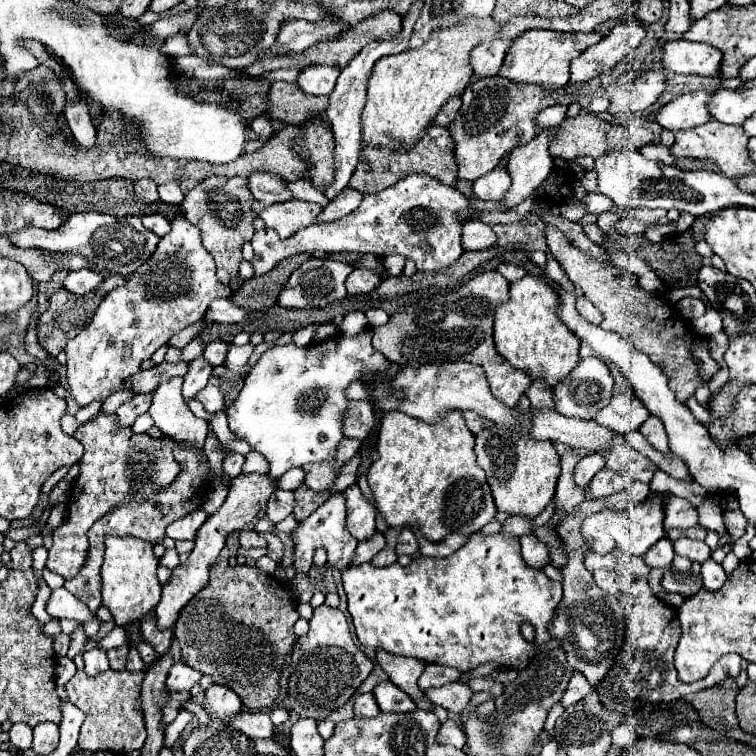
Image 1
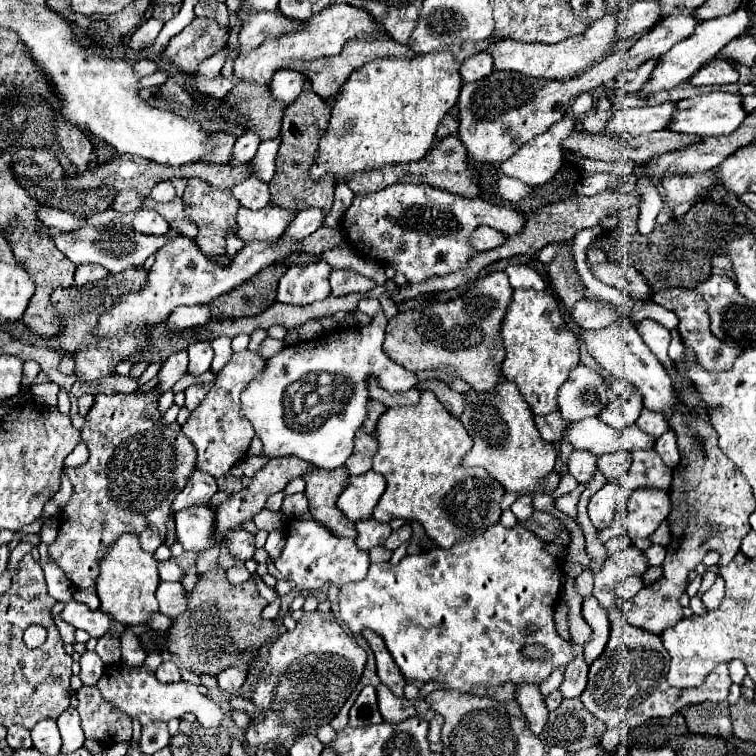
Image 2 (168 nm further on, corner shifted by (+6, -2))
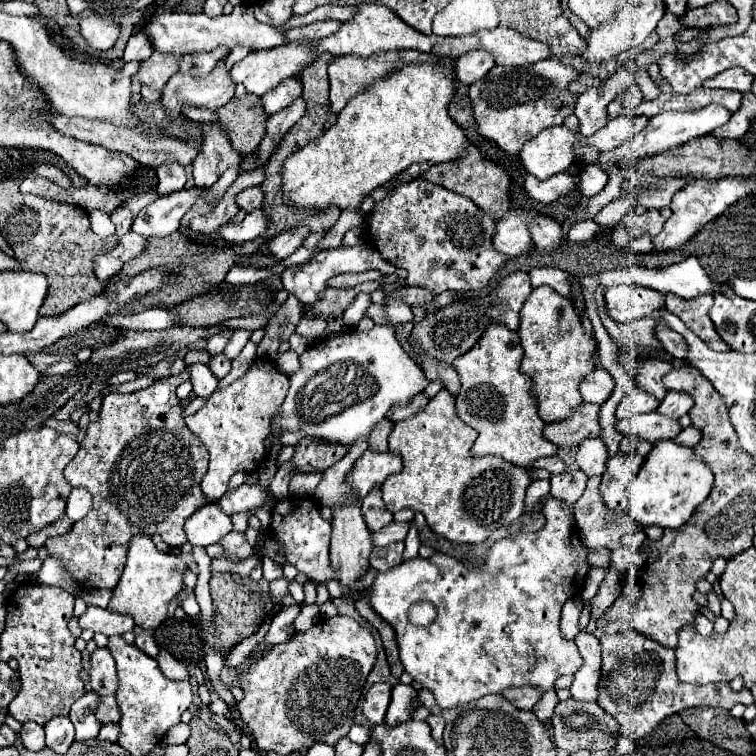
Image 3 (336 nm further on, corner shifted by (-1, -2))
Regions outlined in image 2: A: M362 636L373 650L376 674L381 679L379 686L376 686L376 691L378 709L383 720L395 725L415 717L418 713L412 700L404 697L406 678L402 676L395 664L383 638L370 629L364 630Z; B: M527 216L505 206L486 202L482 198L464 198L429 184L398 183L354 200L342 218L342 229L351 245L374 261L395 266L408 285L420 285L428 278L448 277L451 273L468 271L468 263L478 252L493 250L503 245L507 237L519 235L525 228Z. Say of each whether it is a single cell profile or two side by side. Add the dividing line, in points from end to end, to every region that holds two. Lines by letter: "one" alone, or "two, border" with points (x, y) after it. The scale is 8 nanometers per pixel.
A: two, border (381, 683), (397, 695), (403, 697)
B: two, border (506, 237), (498, 228), (480, 225), (469, 236), (469, 242), (478, 251)

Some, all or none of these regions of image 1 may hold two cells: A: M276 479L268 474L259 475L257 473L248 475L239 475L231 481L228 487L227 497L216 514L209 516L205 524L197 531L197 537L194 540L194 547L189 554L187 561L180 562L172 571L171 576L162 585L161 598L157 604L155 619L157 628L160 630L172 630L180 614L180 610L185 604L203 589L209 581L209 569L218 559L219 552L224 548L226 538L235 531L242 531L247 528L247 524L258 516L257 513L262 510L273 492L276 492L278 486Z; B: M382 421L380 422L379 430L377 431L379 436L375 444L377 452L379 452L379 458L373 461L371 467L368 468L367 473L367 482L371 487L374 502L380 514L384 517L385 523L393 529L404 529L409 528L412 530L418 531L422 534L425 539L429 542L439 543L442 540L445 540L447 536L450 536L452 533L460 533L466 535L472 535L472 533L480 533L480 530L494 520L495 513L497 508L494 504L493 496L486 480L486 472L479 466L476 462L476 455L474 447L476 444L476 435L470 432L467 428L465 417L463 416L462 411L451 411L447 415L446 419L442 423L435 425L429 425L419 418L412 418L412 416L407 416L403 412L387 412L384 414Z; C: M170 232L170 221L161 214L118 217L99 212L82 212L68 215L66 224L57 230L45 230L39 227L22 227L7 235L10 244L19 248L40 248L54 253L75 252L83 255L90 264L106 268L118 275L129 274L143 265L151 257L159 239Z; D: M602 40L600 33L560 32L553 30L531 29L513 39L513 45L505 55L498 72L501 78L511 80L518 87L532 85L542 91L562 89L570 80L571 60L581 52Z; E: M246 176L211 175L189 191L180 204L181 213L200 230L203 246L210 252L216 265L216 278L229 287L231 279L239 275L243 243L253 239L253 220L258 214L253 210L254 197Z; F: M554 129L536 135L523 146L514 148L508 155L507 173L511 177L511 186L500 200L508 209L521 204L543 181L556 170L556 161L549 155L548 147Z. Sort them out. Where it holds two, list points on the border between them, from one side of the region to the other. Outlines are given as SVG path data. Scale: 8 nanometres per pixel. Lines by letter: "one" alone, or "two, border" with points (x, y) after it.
A: one
B: one
C: two, border (141, 217), (141, 224), (152, 231), (158, 239)
D: one
E: one
F: one

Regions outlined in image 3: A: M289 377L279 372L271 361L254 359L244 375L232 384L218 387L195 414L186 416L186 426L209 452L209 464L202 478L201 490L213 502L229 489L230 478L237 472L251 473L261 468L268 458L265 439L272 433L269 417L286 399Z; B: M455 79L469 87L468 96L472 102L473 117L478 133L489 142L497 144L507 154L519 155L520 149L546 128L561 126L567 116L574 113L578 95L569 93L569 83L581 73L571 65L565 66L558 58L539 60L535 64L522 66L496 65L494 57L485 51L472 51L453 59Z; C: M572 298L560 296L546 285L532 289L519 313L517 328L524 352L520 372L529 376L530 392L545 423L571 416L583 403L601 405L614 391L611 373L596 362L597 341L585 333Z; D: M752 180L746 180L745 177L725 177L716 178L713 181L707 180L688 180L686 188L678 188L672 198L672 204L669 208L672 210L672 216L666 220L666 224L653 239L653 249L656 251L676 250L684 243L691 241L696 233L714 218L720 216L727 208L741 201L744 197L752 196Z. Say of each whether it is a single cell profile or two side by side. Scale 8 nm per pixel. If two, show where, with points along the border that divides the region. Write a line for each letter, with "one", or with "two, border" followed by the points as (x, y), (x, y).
A: one
B: two, border (497, 65), (494, 65), (469, 87)
C: two, border (598, 366), (578, 385), (579, 395), (583, 402)
D: one

